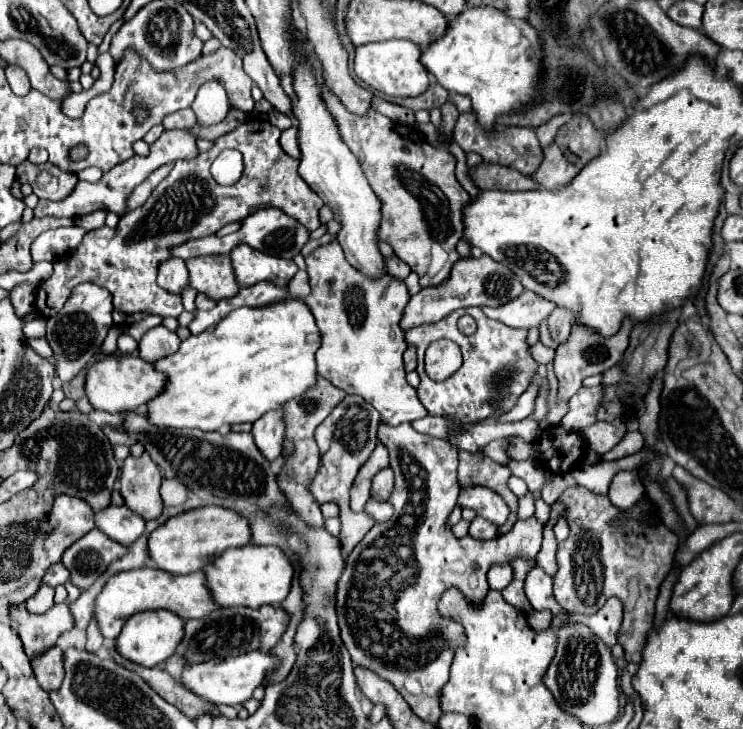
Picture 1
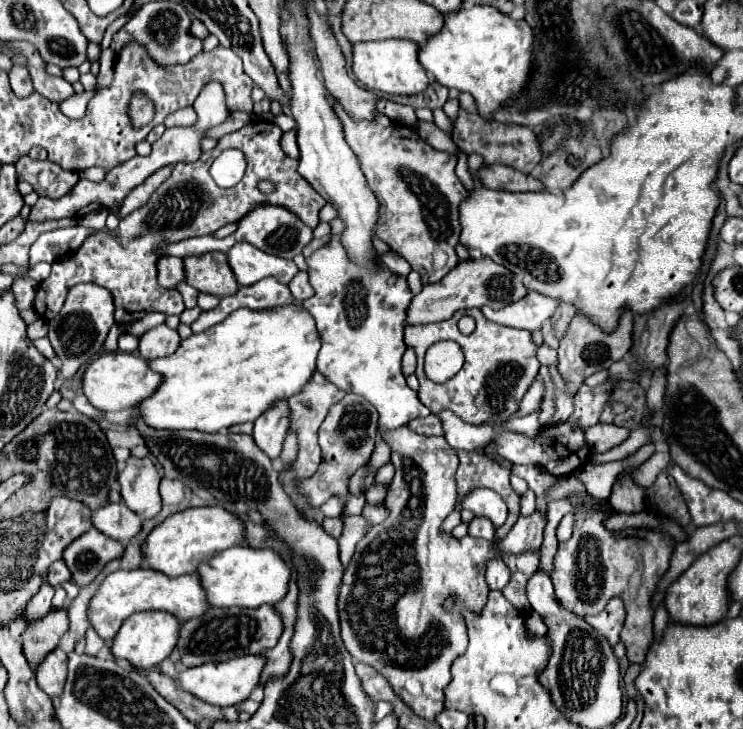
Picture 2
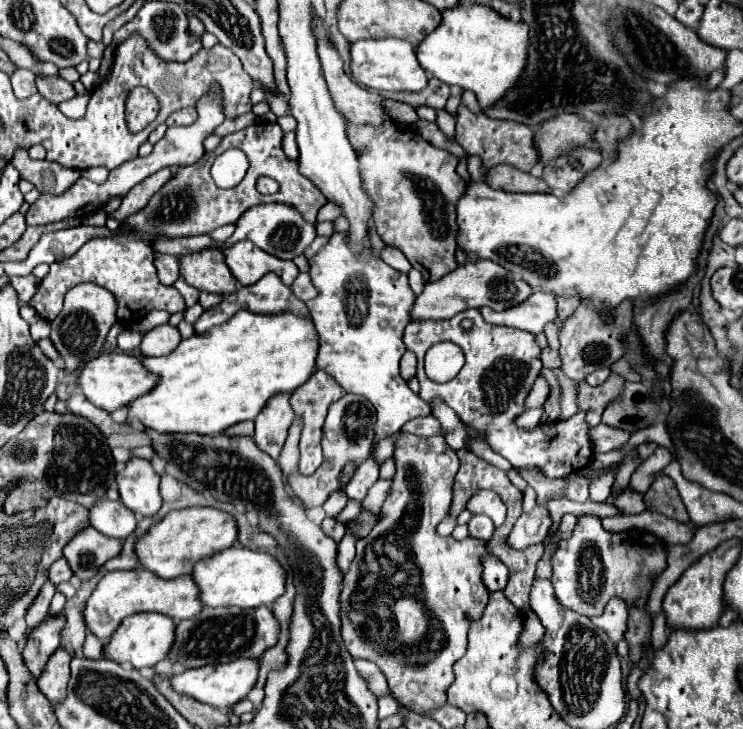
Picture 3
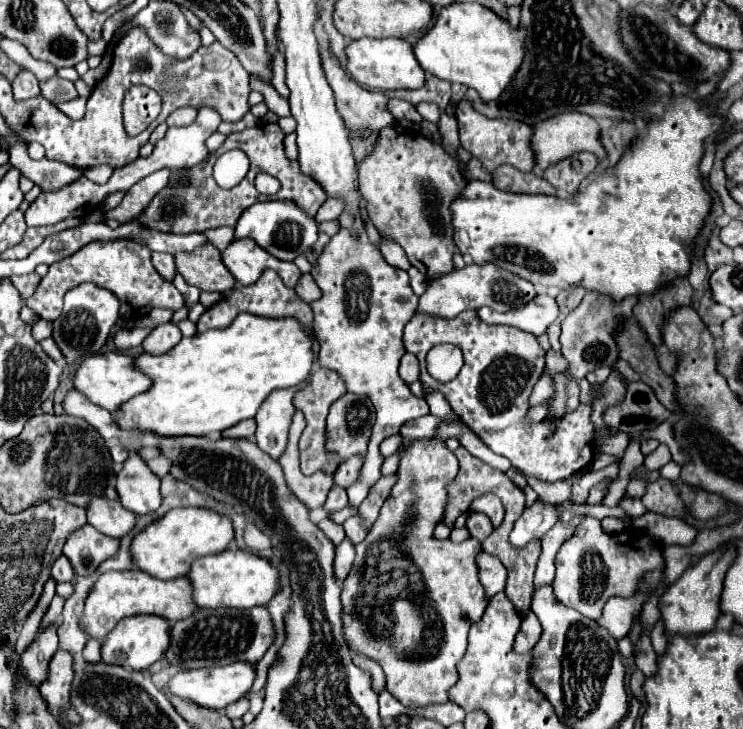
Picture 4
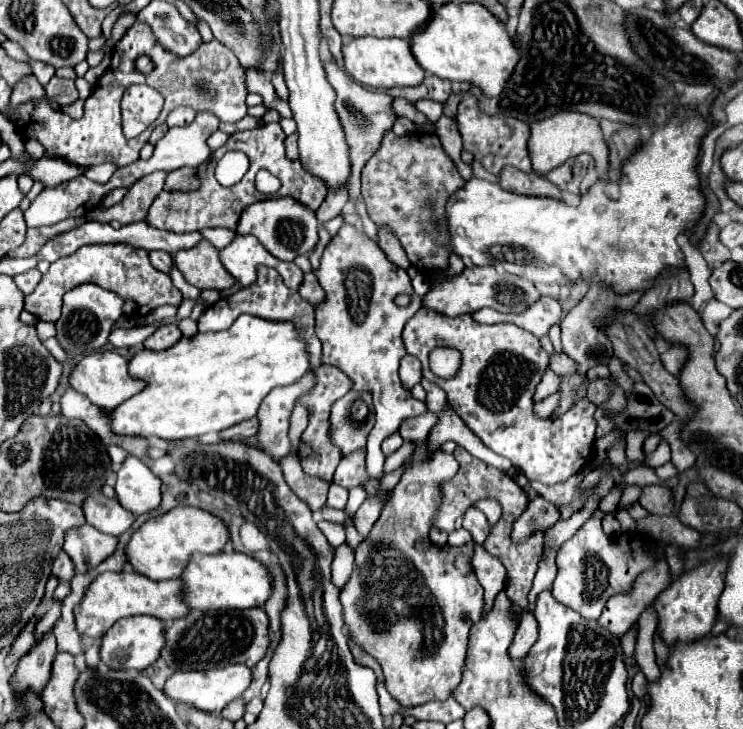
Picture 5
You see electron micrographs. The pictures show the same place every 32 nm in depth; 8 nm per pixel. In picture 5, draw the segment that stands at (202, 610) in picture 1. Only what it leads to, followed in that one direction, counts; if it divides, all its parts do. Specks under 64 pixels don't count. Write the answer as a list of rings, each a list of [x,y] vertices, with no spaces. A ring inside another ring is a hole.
[[[134,570],[100,574],[86,588],[78,610],[74,610],[76,630],[82,634],[82,653],[84,654],[91,644],[98,643],[98,638],[102,638],[102,634],[120,618],[144,614],[144,616],[156,616],[164,624],[170,624],[174,618],[186,616],[188,608],[182,604],[180,588],[182,588],[182,582],[178,578],[154,582]]]

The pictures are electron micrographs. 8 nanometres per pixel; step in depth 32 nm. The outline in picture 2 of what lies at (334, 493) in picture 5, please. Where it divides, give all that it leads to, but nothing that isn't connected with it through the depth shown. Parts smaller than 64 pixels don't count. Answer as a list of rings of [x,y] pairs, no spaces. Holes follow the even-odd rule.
[[[332,498],[322,506],[322,512],[324,512],[324,516],[334,516],[336,518],[336,516],[342,514],[342,508],[344,508],[344,500]]]

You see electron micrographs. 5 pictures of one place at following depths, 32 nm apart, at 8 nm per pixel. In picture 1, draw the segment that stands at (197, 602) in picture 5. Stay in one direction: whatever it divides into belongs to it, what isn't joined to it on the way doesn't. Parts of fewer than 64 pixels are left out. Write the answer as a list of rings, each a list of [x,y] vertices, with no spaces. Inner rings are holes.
[[[248,544],[244,548],[228,548],[228,552],[216,556],[212,564],[206,564],[202,572],[206,576],[208,590],[212,592],[212,600],[216,600],[218,606],[260,608],[264,604],[278,606],[288,596],[294,568],[276,546]]]

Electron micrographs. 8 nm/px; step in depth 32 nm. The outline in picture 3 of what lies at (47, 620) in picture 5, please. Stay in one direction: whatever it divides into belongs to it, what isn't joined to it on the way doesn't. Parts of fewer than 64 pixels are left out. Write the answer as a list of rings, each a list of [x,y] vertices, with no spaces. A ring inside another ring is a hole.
[[[56,592],[54,598],[52,598],[52,604],[50,604],[50,610],[48,610],[48,618],[56,618],[56,616],[62,616],[62,608],[64,608],[64,594]]]

